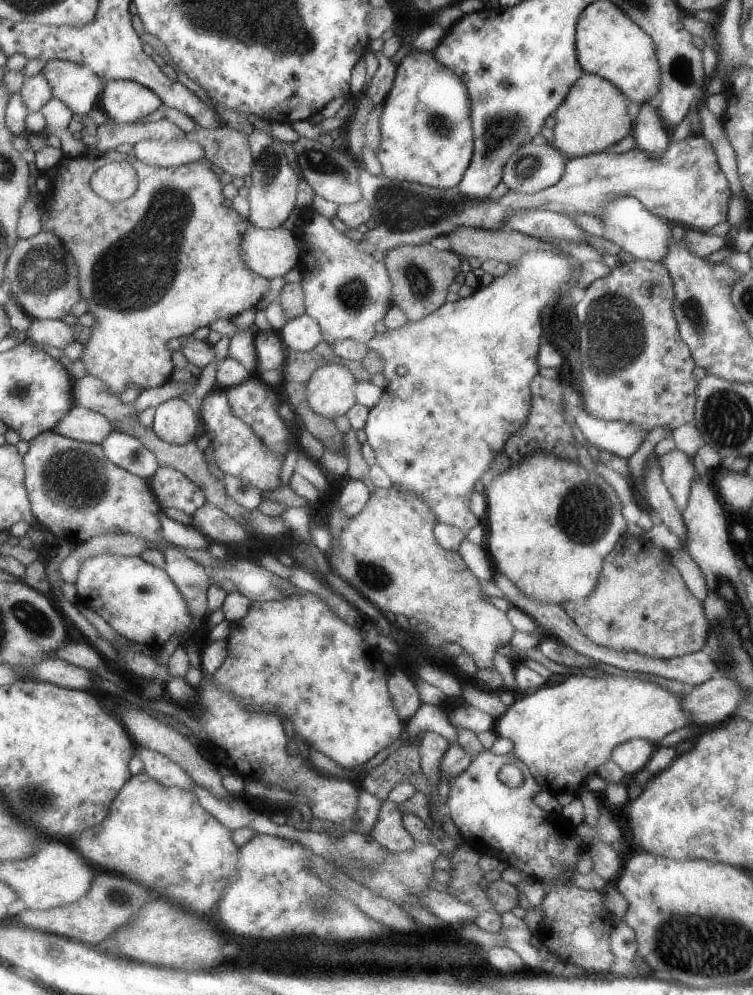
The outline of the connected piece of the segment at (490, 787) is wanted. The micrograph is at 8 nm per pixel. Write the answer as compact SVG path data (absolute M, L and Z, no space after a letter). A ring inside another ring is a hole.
M484 749L471 760L461 775L449 778L442 789L447 794L445 806L458 835L462 842L479 854L500 859L525 876L538 879L551 879L566 867L569 871L575 870L575 864L586 848L577 836L577 832L583 828L573 829L561 815L547 813L534 804L533 796L542 789L525 764L513 754L497 756ZM503 764L514 765L521 771L521 786L509 788L497 778L497 772Z

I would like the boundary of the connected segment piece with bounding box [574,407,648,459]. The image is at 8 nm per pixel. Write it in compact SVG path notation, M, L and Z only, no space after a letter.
M584 409L574 410L575 425L583 437L597 450L629 459L643 442L647 430L619 421L607 421L589 416Z

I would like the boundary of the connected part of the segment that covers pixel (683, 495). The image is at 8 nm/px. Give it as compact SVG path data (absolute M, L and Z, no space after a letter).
M676 449L657 458L663 485L667 488L675 508L681 513L687 504L691 482L695 477L691 459Z

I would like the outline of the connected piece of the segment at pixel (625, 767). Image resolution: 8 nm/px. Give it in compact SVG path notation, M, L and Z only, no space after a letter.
M630 739L611 750L610 760L613 761L624 774L636 774L645 767L653 753L653 746L642 739Z

